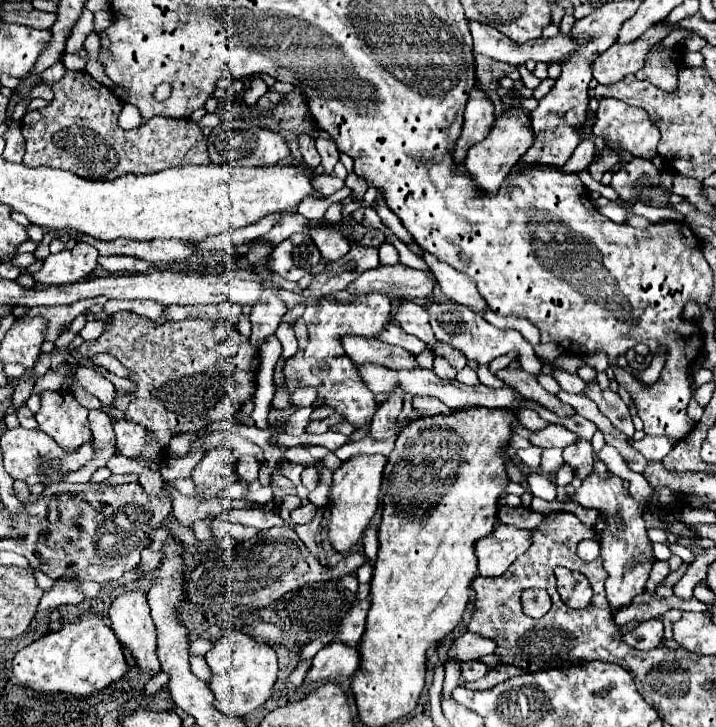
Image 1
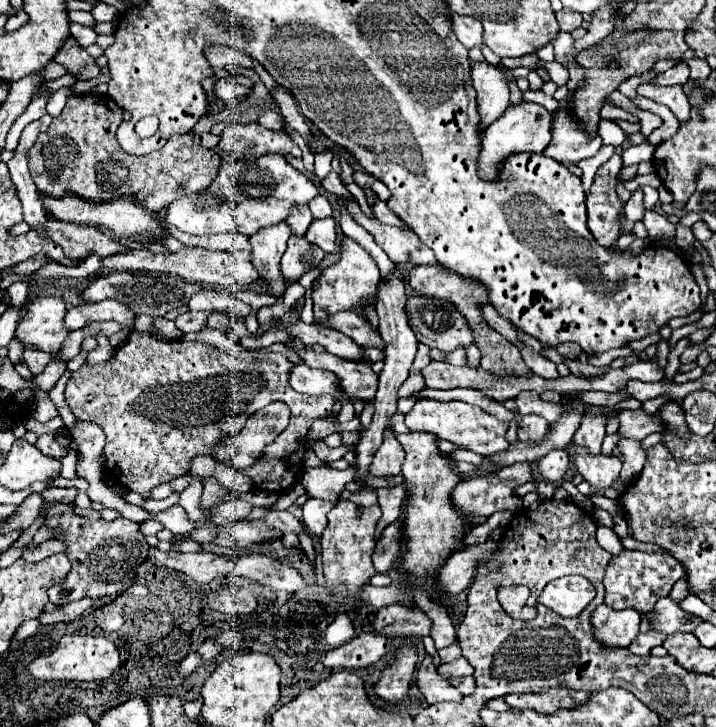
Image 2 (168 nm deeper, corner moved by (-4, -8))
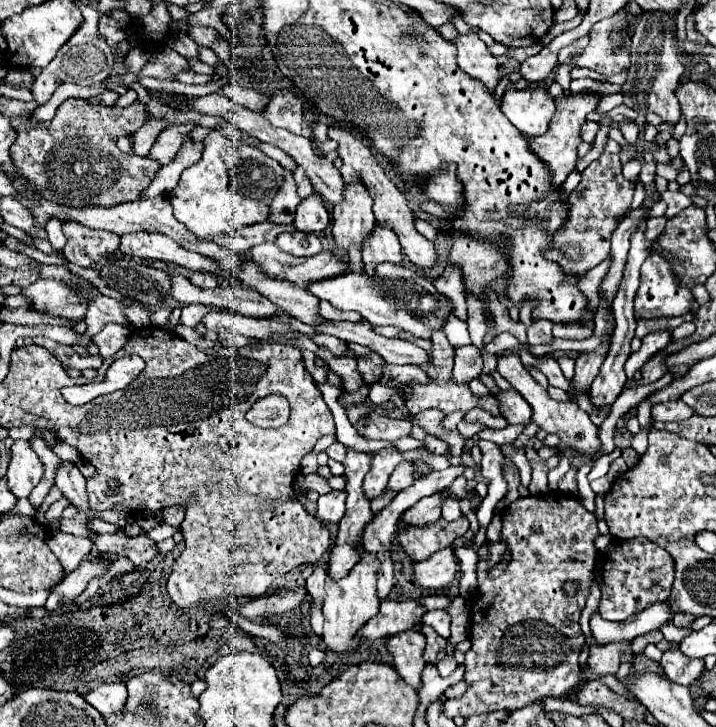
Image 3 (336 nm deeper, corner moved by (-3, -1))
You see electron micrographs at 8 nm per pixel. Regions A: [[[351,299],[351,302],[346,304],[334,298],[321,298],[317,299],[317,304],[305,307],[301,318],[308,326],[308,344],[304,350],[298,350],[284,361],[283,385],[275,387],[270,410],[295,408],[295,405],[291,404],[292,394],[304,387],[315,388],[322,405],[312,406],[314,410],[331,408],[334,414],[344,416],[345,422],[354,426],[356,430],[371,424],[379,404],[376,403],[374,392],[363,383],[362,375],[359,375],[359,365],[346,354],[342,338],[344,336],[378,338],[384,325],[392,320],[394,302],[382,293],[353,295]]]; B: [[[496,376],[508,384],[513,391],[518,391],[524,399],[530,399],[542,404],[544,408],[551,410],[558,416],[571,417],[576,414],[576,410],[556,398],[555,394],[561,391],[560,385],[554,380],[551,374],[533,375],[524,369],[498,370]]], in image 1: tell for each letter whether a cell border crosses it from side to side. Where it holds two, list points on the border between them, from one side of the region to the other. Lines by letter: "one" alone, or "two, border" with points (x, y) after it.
A: one
B: two, border (535, 376), (535, 379), (554, 395)

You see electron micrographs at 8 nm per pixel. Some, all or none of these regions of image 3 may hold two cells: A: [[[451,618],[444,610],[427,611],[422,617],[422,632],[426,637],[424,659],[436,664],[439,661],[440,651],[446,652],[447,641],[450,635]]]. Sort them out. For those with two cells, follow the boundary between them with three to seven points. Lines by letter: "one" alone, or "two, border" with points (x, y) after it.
A: two, border (422, 625), (426, 624), (447, 638)

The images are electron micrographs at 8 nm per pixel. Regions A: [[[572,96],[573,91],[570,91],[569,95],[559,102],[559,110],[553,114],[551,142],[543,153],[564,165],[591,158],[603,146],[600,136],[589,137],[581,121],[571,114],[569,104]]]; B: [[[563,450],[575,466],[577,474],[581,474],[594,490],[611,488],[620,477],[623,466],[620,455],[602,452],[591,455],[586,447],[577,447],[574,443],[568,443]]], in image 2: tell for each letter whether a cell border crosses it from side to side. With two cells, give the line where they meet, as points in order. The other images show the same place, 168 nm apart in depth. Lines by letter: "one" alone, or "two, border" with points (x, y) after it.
A: one
B: one

